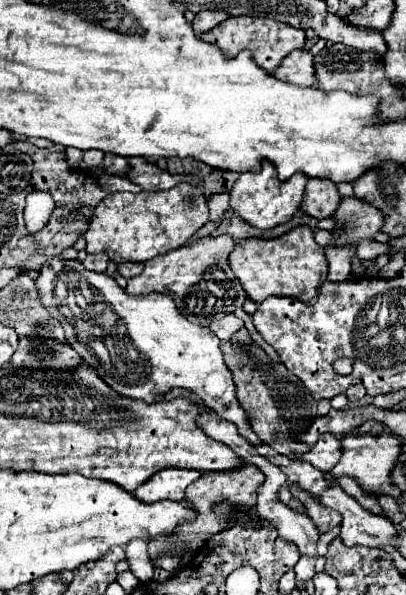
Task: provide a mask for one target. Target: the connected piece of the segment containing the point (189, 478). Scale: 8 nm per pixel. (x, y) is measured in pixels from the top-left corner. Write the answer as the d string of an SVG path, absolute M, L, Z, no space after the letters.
M177 467L161 469L153 477L149 477L147 483L137 487L135 497L145 503L153 503L161 499L183 501L187 485L197 481L199 475L201 471L195 471L195 469L177 469Z

